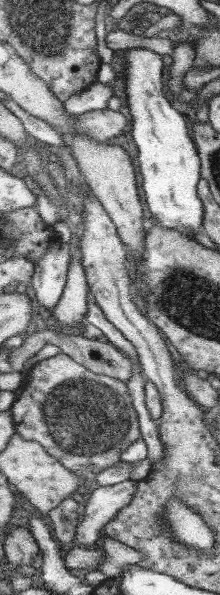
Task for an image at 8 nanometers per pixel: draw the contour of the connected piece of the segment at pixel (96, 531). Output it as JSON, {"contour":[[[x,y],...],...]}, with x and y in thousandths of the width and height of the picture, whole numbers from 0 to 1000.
{"contour":[[[573,807],[523,817],[459,817],[432,822],[386,852],[382,869],[359,876],[345,909],[368,914],[464,911],[459,887],[477,887],[582,847],[595,847],[632,807]]]}

